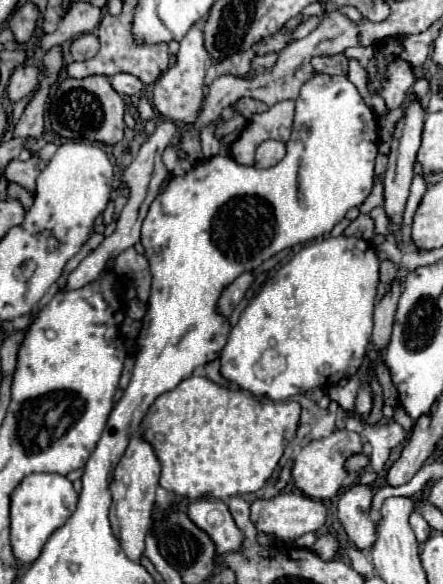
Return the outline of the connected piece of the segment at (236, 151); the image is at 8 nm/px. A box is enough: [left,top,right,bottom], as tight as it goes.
[231,100,295,166]

